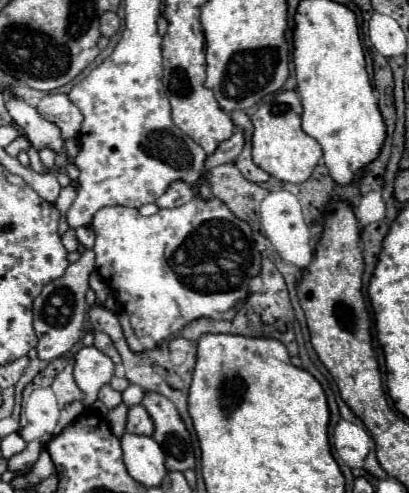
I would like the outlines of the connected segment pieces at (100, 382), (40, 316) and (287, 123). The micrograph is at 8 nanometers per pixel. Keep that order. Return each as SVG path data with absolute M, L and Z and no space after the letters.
M83 346L75 354L73 376L75 376L77 386L85 394L85 400L83 400L85 406L89 406L97 400L99 388L111 380L113 370L115 370L115 364L111 362L111 358L105 356L95 346Z
M85 250L81 258L73 264L67 266L65 274L41 290L41 294L33 300L33 318L35 318L35 332L39 338L37 352L39 358L49 362L65 354L75 346L75 342L81 338L81 328L85 322L85 312L87 312L87 302L85 294L89 290L89 274L95 270L95 254L93 250Z
M285 90L285 92L273 94L269 100L259 104L257 112L251 116L253 162L273 178L283 182L295 182L295 184L305 182L321 160L319 142L301 130L301 112L303 110L299 102L299 94L295 90Z

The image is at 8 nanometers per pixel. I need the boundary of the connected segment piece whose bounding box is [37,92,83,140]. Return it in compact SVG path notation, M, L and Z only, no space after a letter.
M45 94L37 106L37 112L55 122L61 128L63 138L75 138L77 132L81 130L81 112L79 108L69 100L67 94Z

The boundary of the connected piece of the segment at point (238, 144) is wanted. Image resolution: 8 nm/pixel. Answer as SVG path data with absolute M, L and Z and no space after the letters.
M235 130L233 136L229 140L223 140L219 146L217 146L217 152L209 154L205 158L205 170L217 166L217 164L225 164L225 162L233 162L239 154L241 154L241 148L243 148L243 132L241 130Z

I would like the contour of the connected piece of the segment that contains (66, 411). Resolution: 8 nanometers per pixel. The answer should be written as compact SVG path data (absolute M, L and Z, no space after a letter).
M73 402L73 404L67 404L63 410L61 410L61 416L59 416L59 422L57 422L57 428L55 428L55 432L53 434L59 434L67 424L71 424L79 414L81 414L81 410L83 410L83 406L81 406L81 402Z

